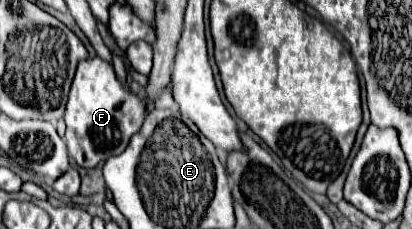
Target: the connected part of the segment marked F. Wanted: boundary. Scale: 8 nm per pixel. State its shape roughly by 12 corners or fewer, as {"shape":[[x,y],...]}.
{"shape":[[78,63],[64,141],[78,167],[120,155],[146,103],[112,63]]}

